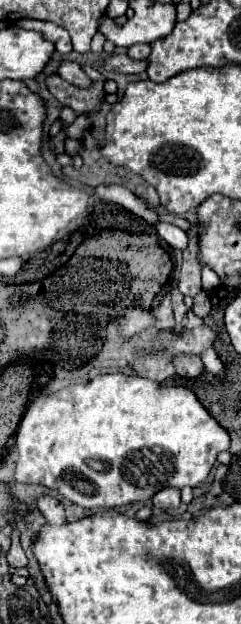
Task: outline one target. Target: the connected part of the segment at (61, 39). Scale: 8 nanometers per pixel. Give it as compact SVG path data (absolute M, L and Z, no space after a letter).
M18 20L16 26L24 26L24 28L34 28L38 32L42 32L44 36L48 36L54 44L56 44L56 50L60 54L68 54L72 52L72 42L70 42L70 34L62 28L62 26L56 26L52 22L42 22L42 20Z

